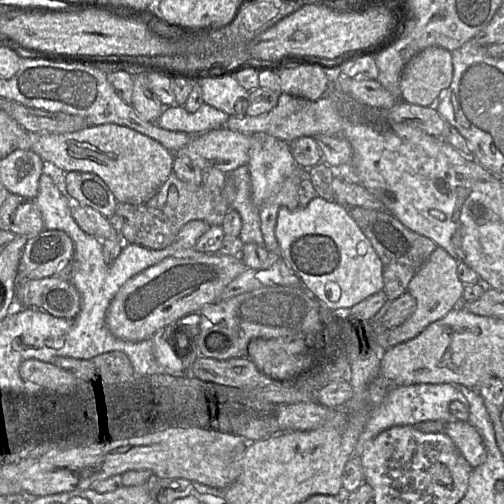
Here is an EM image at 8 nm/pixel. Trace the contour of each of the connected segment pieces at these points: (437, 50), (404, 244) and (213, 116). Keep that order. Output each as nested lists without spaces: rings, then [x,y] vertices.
[[[428,47],[413,56],[400,75],[403,101],[420,106],[432,106],[450,86],[453,61],[450,51],[441,47]]]
[[[363,207],[348,208],[348,213],[371,242],[382,263],[384,292],[388,301],[394,301],[408,291],[408,285],[438,245],[403,225],[388,211]]]
[[[206,103],[194,113],[188,112],[184,105],[174,104],[163,109],[156,125],[169,131],[197,135],[224,127],[228,118],[227,113]]]

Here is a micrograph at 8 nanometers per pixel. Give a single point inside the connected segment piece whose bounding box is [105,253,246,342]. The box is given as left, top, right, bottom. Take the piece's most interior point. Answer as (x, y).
(158, 296)

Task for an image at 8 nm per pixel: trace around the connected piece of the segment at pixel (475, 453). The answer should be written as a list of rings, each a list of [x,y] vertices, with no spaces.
[[[426,421],[417,423],[414,427],[423,433],[448,435],[472,468],[486,460],[487,452],[482,437],[468,421]]]

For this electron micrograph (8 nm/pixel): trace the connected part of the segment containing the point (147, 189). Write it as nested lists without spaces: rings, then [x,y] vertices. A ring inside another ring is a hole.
[[[105,123],[71,133],[36,133],[23,128],[17,148],[31,150],[64,172],[98,175],[117,202],[141,204],[152,198],[173,172],[174,154],[131,128]]]

